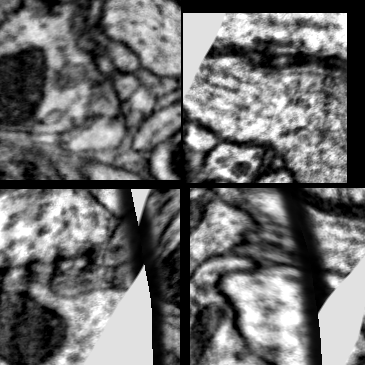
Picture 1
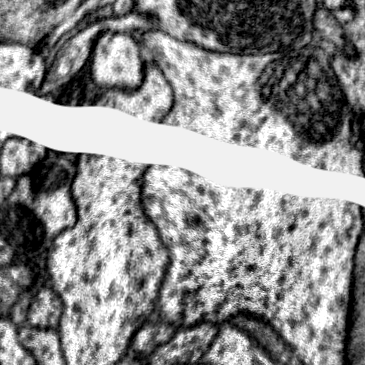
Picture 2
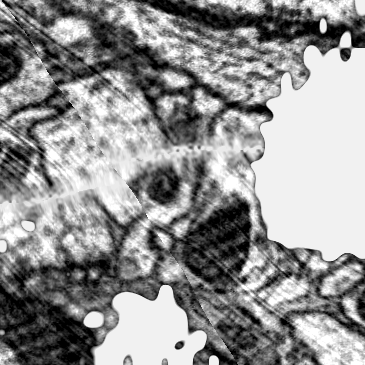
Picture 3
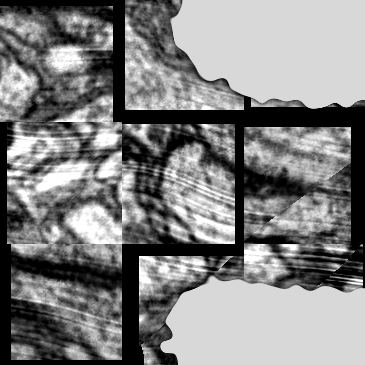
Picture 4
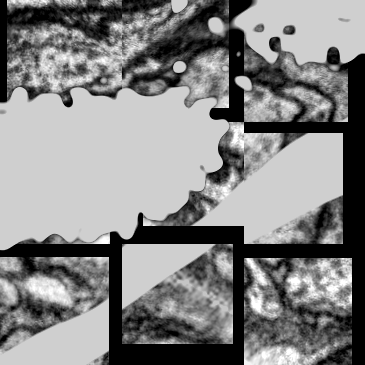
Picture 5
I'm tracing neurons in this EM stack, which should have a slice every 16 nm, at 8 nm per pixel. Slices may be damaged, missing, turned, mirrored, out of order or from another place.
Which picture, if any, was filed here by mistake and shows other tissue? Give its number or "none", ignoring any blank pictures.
2

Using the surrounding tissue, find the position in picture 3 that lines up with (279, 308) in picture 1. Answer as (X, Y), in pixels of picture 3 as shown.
(71, 146)

